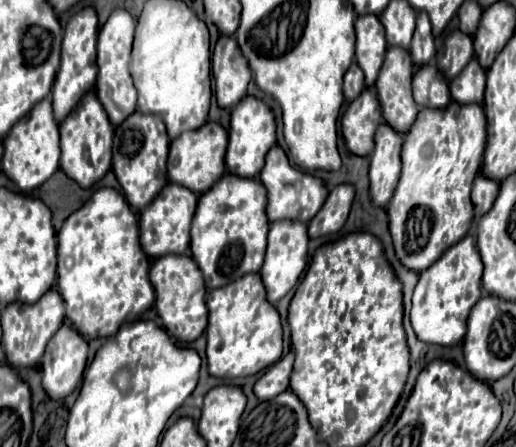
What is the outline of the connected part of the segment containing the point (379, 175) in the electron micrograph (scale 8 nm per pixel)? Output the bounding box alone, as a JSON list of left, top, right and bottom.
[370,123,402,207]

